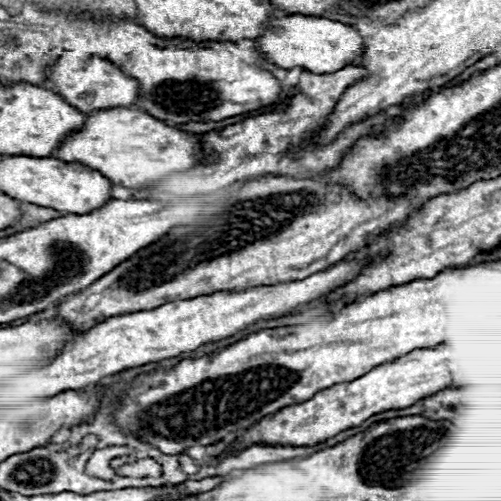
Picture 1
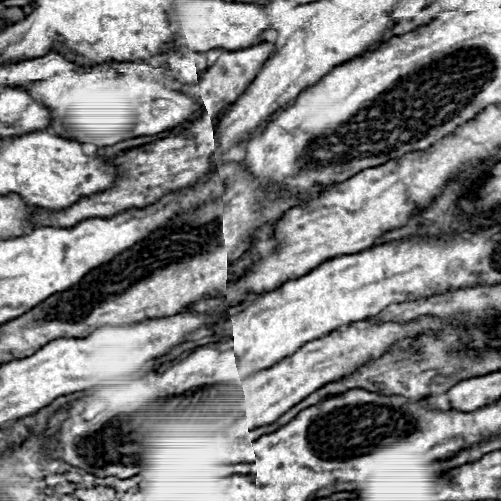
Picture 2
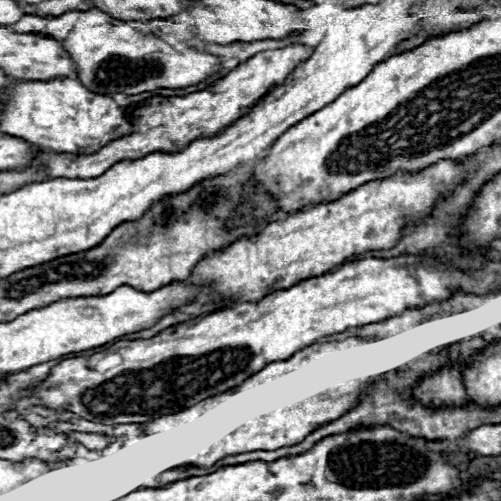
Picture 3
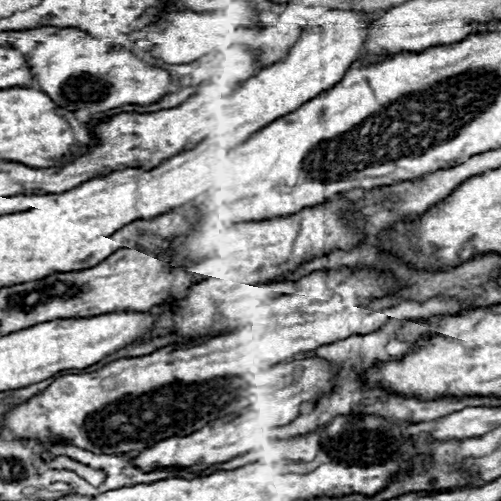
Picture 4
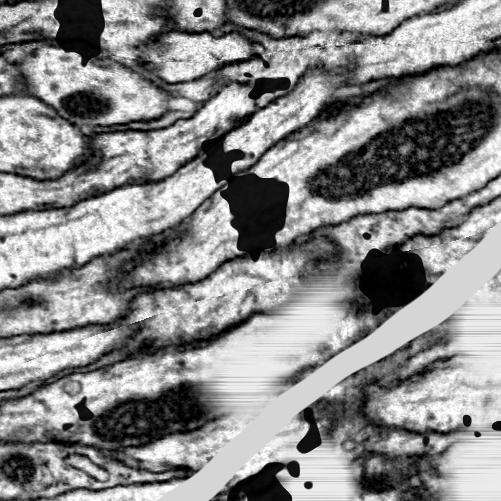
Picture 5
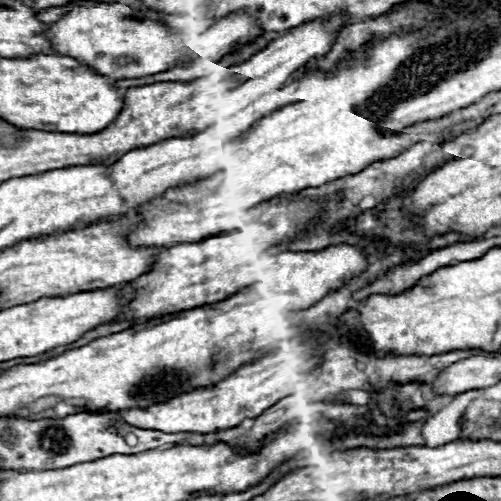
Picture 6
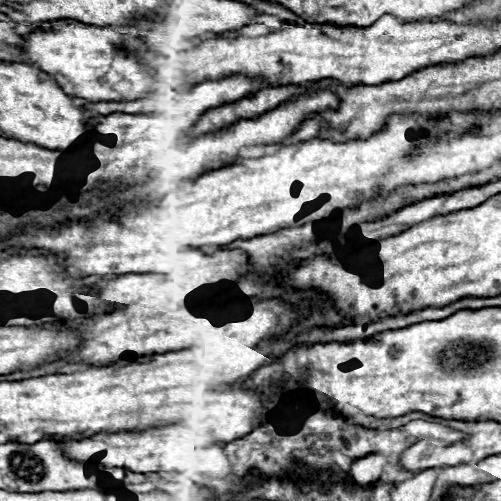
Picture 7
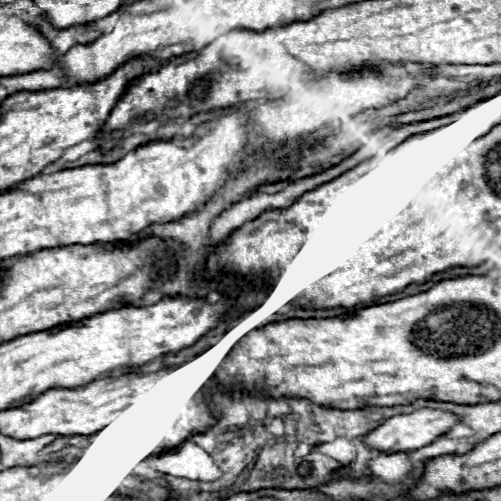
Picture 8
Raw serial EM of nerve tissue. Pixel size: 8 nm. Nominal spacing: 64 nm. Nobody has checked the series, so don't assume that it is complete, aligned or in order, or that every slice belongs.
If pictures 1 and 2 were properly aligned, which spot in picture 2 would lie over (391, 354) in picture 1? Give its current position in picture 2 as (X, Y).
(333, 327)

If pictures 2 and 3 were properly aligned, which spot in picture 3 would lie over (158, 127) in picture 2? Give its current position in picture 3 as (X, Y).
(194, 82)

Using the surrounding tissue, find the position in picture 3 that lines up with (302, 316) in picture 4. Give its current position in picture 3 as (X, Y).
(298, 308)

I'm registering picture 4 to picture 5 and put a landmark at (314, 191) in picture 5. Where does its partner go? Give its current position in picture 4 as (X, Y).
(309, 174)

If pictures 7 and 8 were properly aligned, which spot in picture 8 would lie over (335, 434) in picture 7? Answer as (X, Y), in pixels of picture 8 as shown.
(305, 414)

